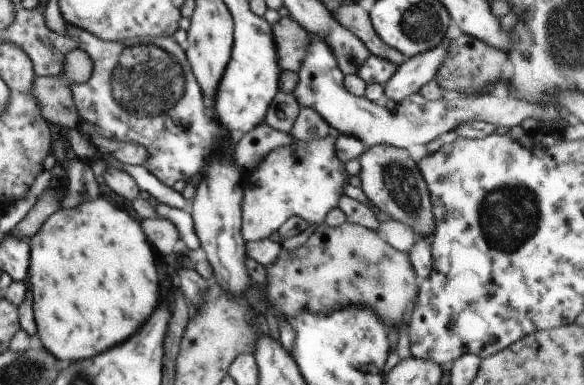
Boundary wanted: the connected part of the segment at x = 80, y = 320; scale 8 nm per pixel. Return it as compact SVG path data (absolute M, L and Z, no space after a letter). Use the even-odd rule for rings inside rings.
M100 196L75 208L61 207L47 218L41 230L31 232L29 244L27 283L33 292L37 342L57 359L71 363L91 360L129 340L155 312L160 301L156 252L141 223L110 198Z

